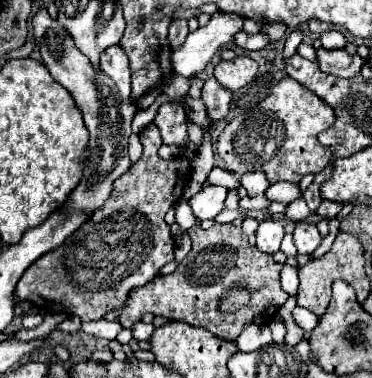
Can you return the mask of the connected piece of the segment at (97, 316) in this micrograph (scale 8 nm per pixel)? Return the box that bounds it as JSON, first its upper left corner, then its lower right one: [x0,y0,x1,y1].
[16,122,190,322]

